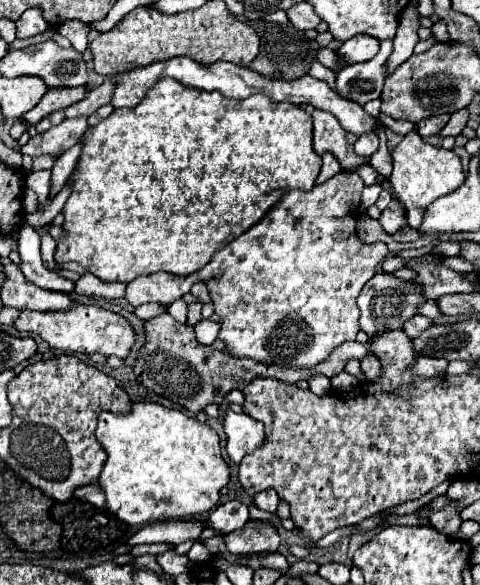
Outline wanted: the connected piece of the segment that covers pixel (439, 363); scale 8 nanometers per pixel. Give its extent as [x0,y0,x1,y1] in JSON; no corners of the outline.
[408,356,449,377]

